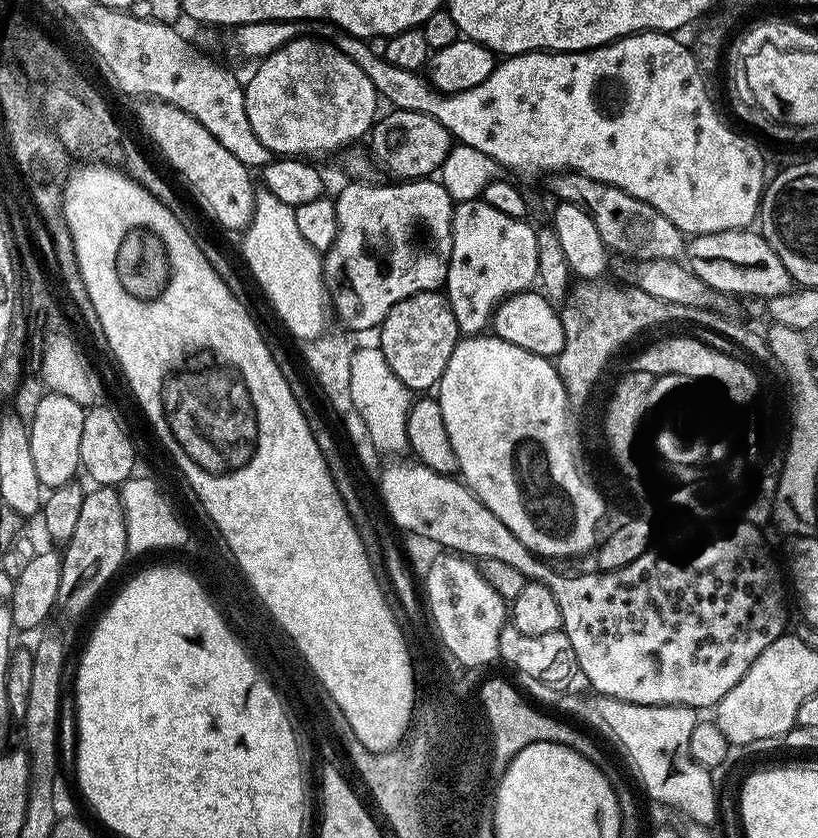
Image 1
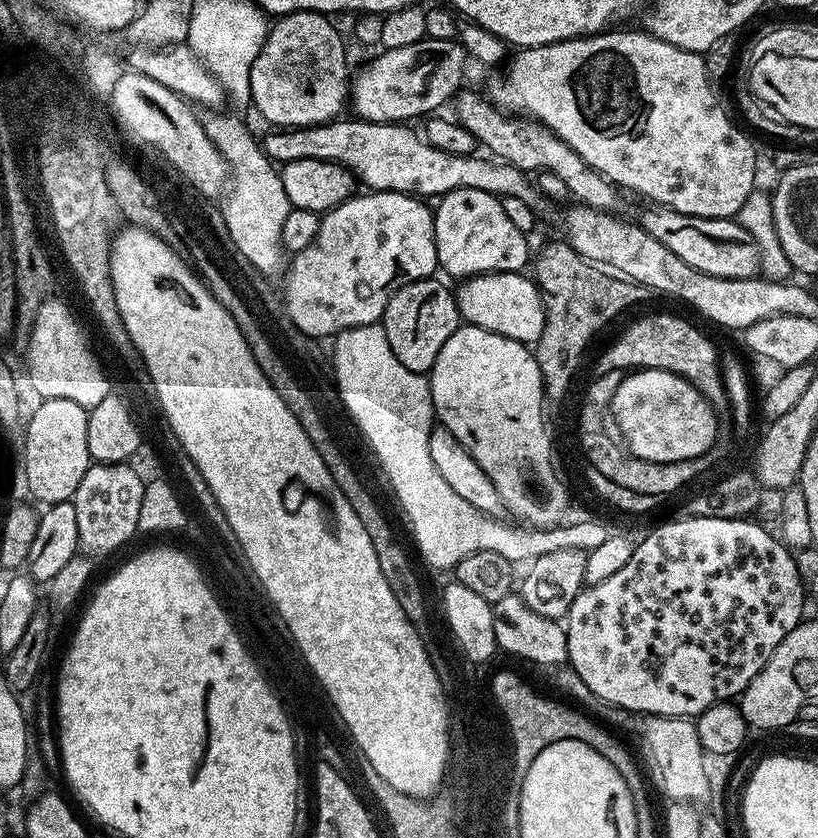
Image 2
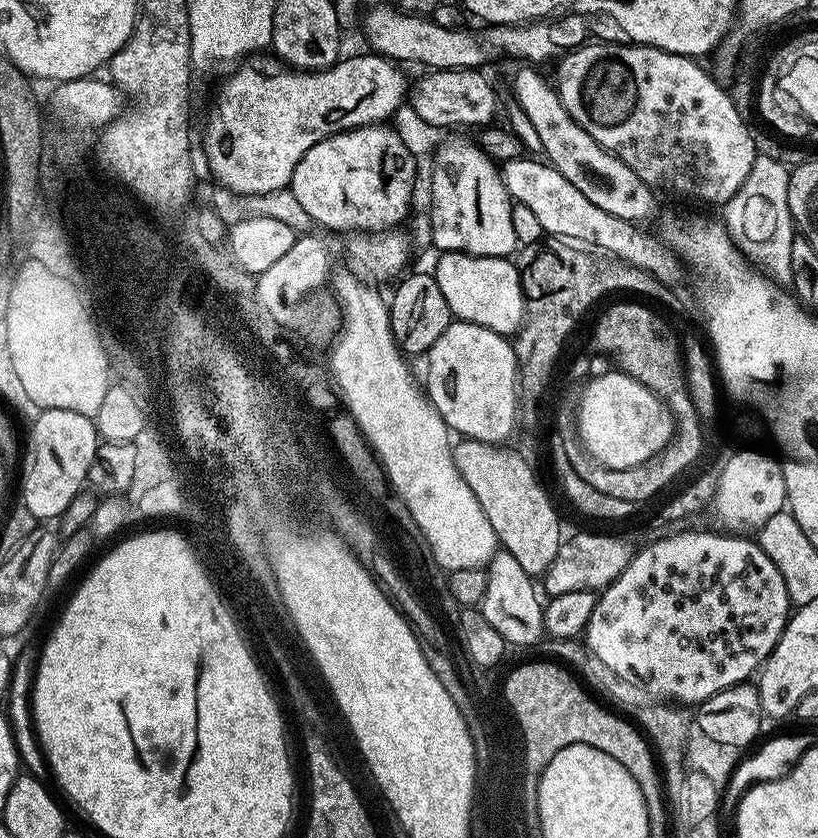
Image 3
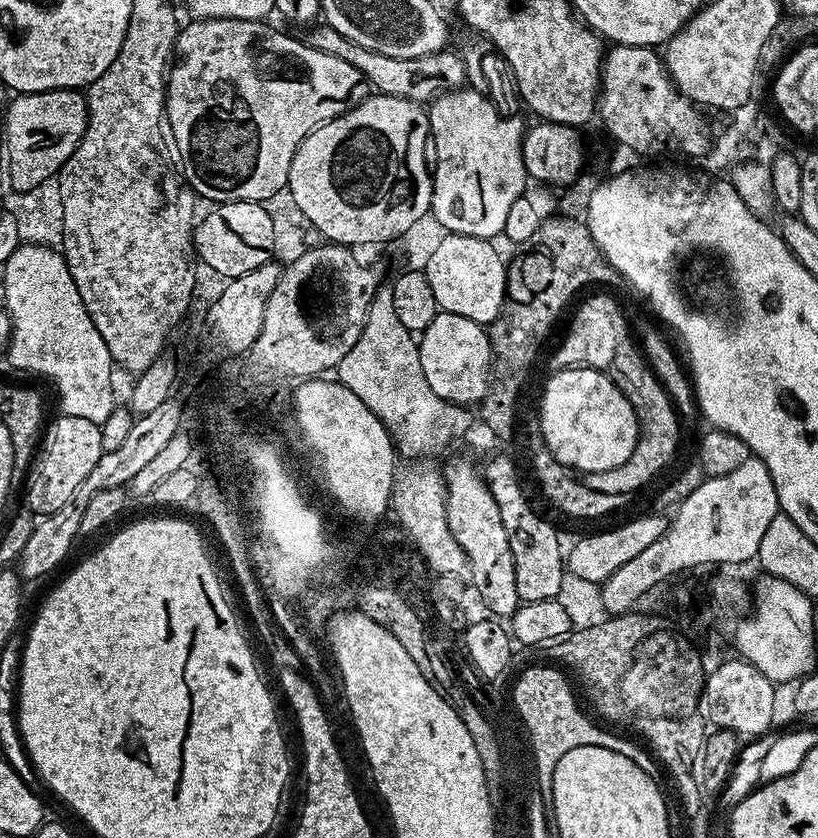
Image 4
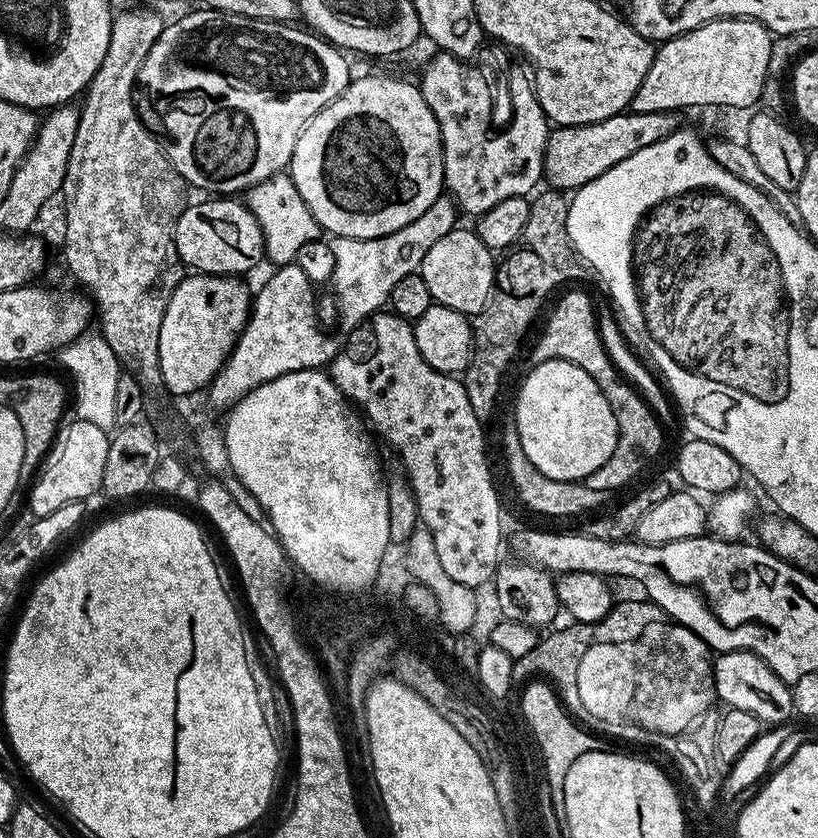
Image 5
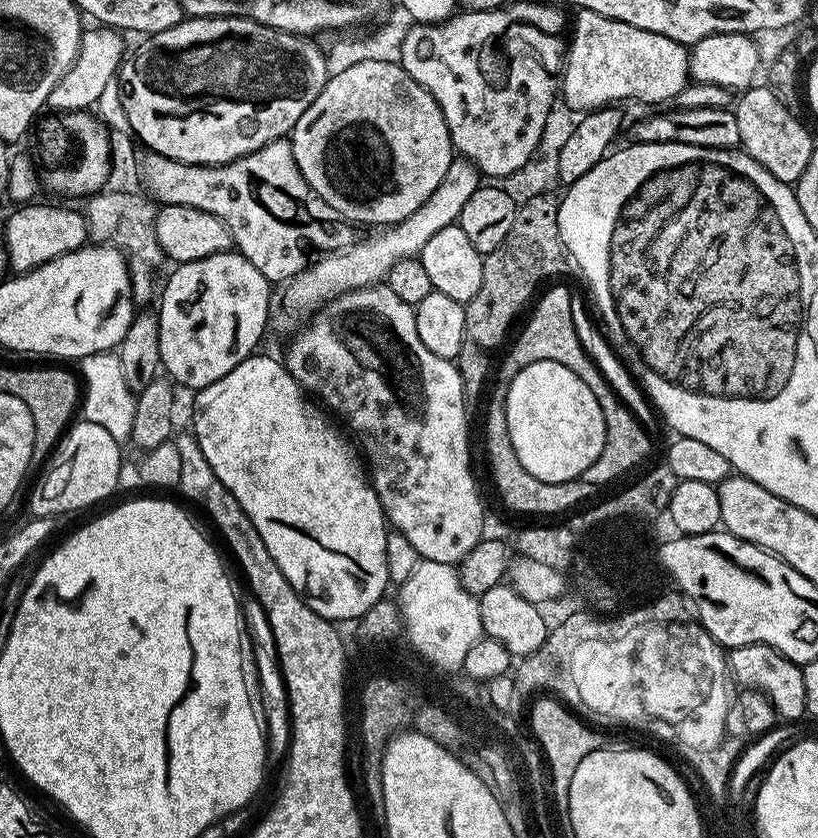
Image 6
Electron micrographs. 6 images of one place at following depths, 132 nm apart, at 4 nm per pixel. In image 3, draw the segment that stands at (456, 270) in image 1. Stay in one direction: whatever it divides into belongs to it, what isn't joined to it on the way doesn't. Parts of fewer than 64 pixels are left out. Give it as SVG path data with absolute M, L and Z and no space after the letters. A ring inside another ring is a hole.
M456 134L436 152L436 165L432 168L432 204L430 211L433 220L432 248L440 252L465 252L471 256L511 257L518 248L514 238L514 225L510 214L514 203L508 195L506 186L500 177L497 161L487 156L479 143L463 140Z

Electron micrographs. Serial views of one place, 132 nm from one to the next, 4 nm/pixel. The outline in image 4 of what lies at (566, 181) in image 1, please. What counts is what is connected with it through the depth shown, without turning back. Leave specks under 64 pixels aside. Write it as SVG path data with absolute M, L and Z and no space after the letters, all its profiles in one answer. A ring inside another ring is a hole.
M317 23L312 30L313 32L306 36L306 42L311 48L317 48L326 54L334 54L334 58L350 62L354 70L362 70L369 85L381 96L406 98L424 106L443 96L445 92L455 92L465 83L463 58L456 52L452 53L452 50L426 54L418 58L390 58L390 54L378 54L378 50L366 50L366 46L350 42L350 38L338 34L338 30L334 30L326 23Z

